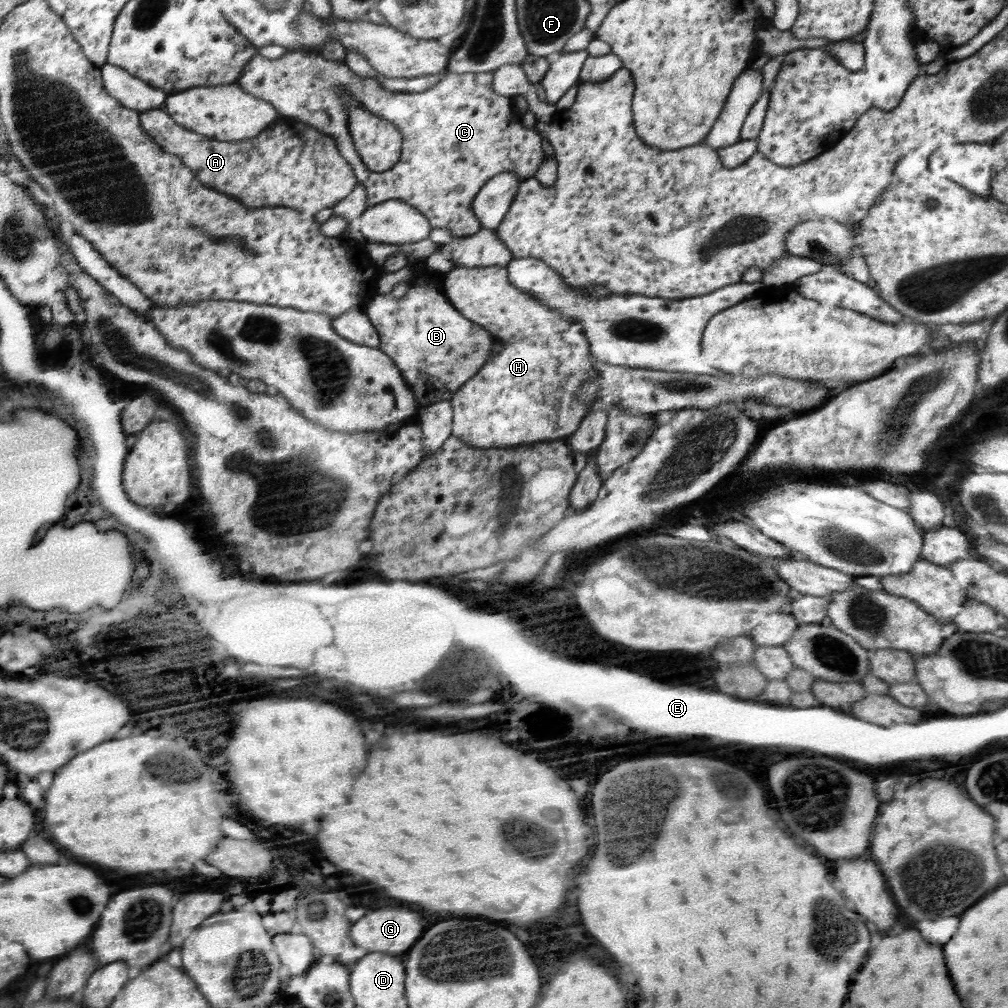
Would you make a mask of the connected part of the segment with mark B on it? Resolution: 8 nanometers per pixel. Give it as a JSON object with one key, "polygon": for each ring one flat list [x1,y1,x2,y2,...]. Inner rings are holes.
{"polygon":[[420,262,423,269,412,278,406,294,396,299,392,293,385,295,378,294,372,297,368,304,368,319,371,325,378,331,380,342,377,346,401,369,410,390,414,393,418,408,434,405,438,401,451,401,466,381,472,380,480,368,484,366,488,354,492,352,496,339,485,327,465,318,460,311,449,301,445,289,437,287,438,279,442,279,444,285,445,273,435,271,432,262]]}

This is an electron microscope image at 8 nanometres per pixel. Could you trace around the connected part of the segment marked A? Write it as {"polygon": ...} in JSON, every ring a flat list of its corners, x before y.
{"polygon":[[164,107,142,111,140,119,145,131,166,151,178,155,206,187,233,195,249,208,290,207,314,216,320,210,338,204,358,184,353,165,337,149,337,142,329,135,322,134,322,131,294,118,286,117,286,120,280,120,256,137,244,141,219,141,198,134,174,122]]}

